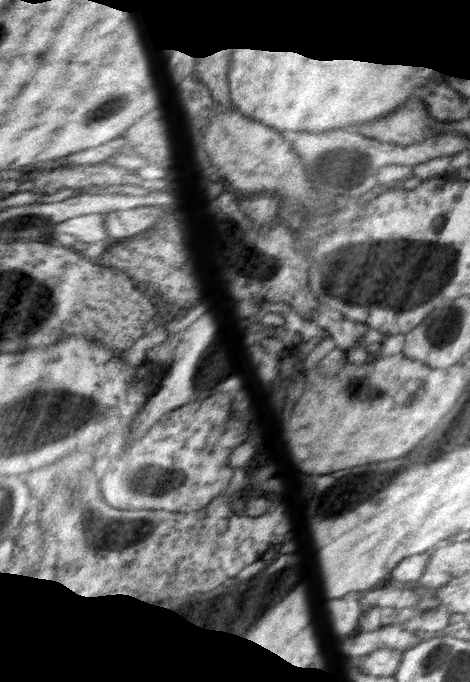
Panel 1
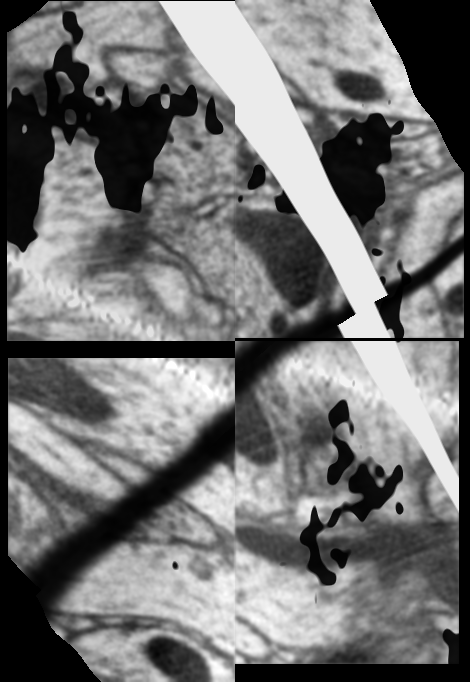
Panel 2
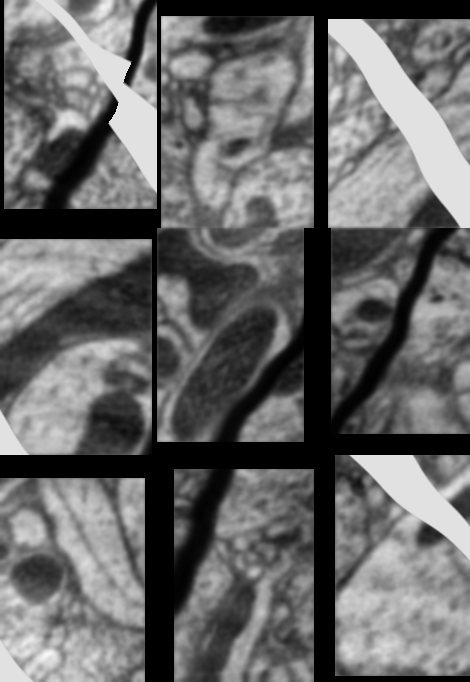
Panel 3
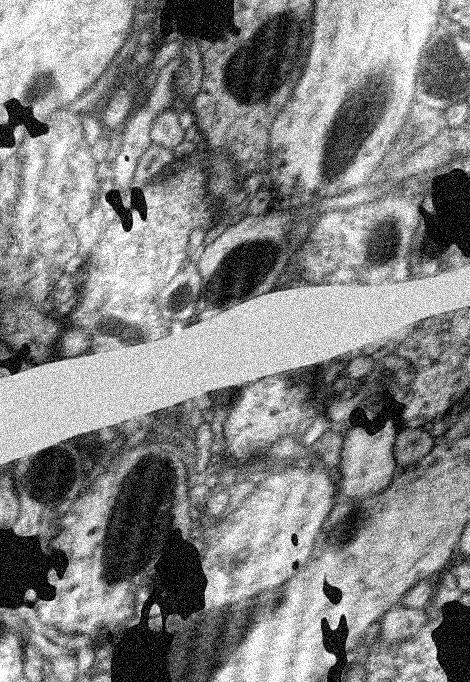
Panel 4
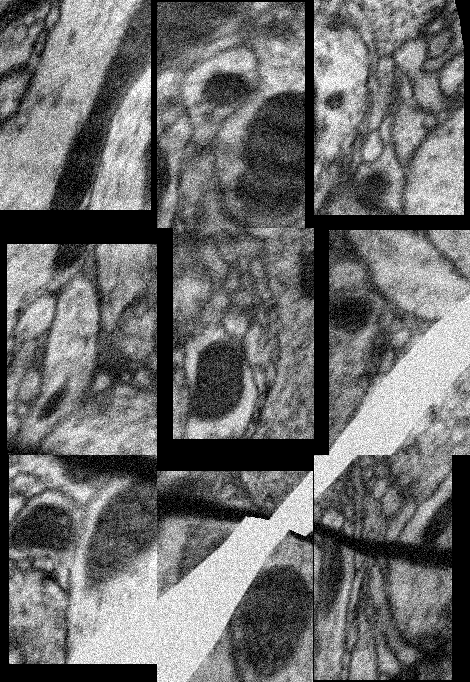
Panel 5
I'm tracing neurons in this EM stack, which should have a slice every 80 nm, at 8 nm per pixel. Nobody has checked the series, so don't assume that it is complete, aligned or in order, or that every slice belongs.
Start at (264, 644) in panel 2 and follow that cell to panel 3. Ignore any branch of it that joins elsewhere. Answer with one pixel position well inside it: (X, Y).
(435, 78)

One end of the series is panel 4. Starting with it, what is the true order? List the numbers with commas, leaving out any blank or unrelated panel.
4, 1, 5, 3, 2

